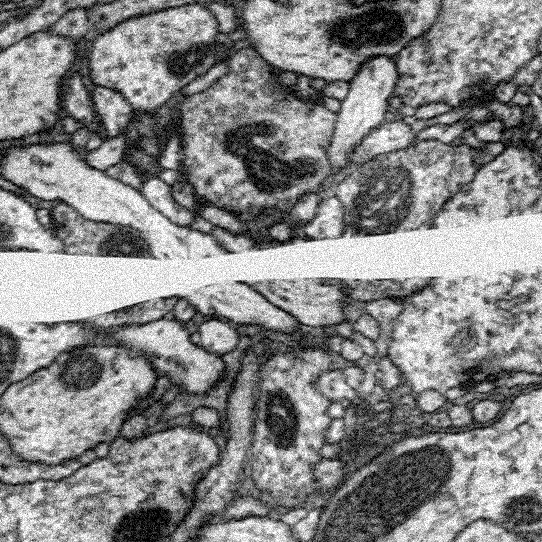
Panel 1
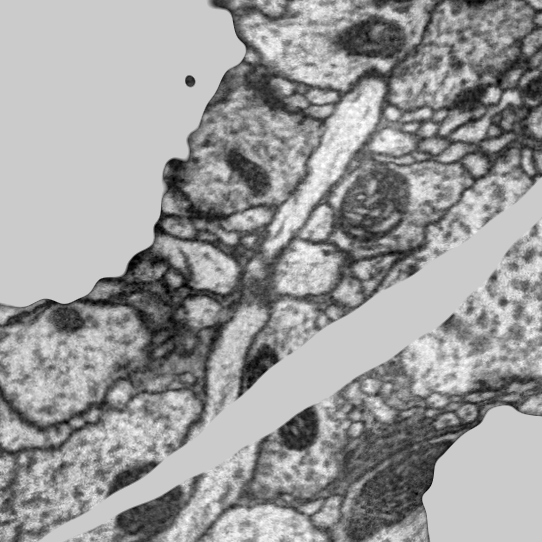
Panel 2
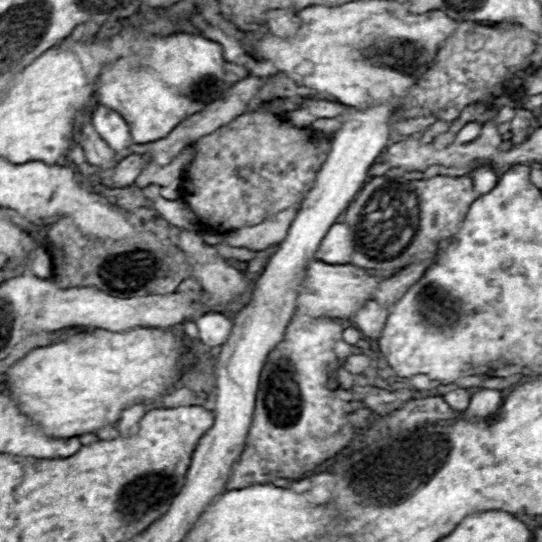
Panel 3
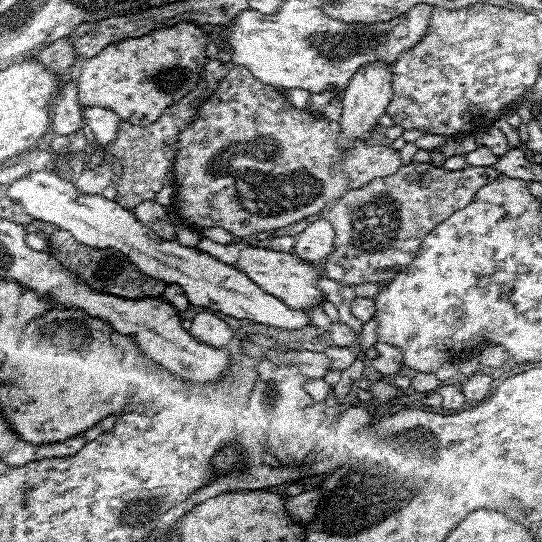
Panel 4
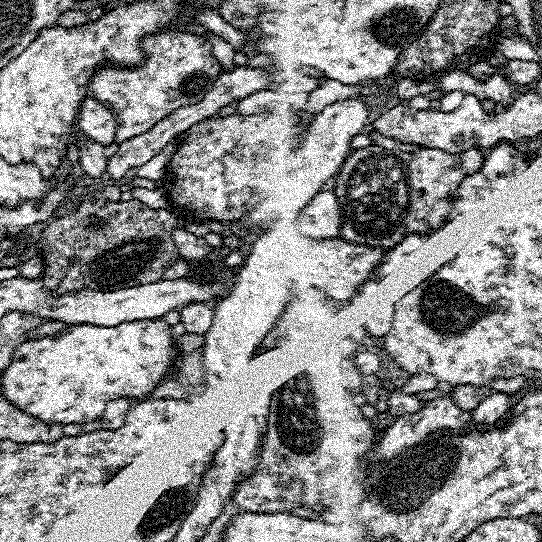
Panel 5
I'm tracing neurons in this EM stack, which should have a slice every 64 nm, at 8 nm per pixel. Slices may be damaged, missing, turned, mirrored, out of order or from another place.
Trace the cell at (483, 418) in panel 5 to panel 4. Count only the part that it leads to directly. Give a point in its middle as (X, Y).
(479, 386)

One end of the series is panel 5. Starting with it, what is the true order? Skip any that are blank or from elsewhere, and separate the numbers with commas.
5, 3, 2, 1, 4

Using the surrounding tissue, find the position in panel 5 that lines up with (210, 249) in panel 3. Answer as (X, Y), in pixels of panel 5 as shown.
(191, 237)

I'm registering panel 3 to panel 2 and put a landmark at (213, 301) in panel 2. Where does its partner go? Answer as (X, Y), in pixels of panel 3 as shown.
(225, 318)

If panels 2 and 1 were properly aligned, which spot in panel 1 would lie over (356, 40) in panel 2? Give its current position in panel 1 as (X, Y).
(363, 32)

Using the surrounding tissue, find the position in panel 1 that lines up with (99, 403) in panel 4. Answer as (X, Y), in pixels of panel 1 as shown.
(92, 427)

